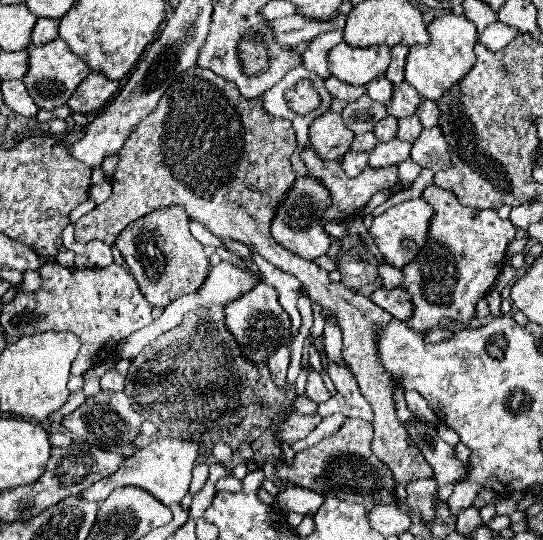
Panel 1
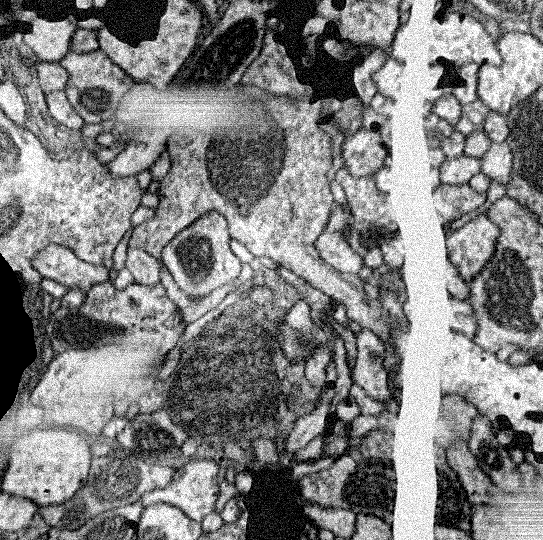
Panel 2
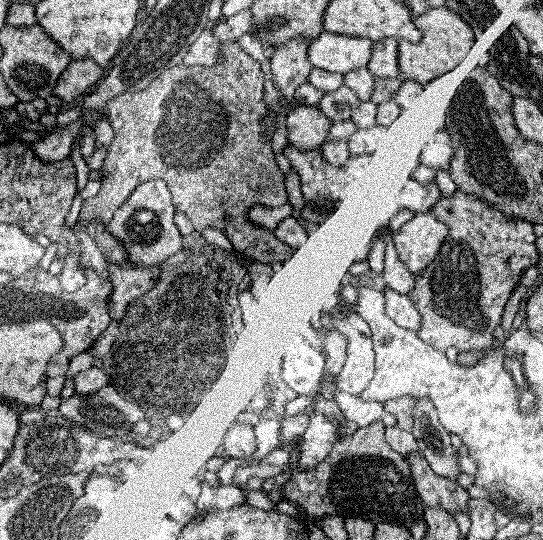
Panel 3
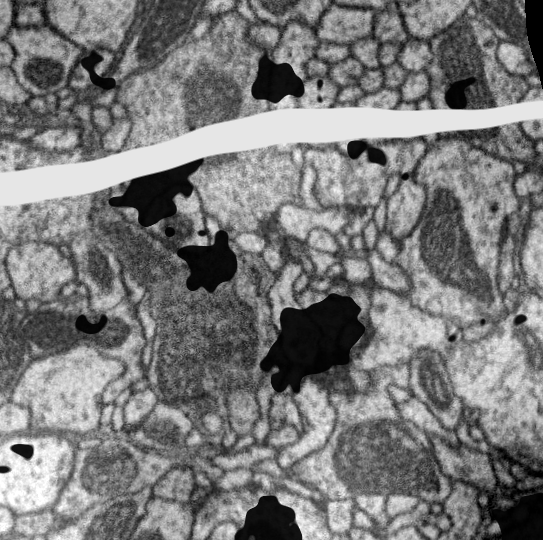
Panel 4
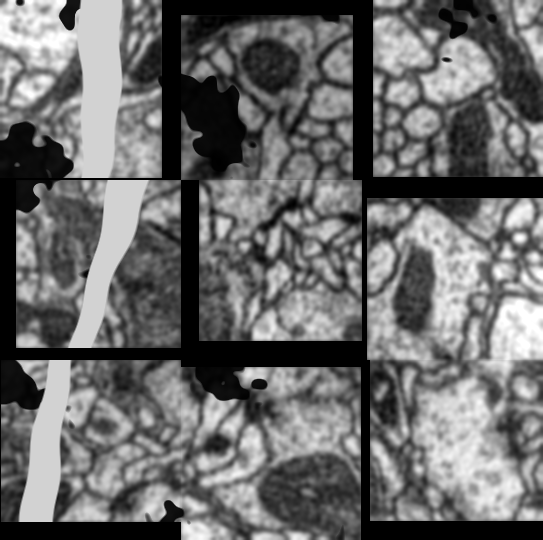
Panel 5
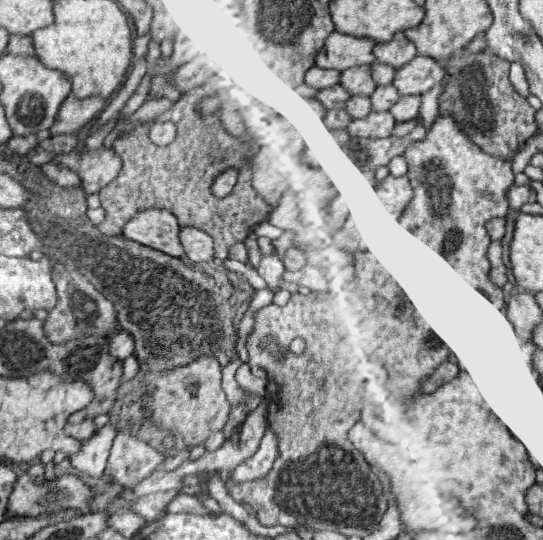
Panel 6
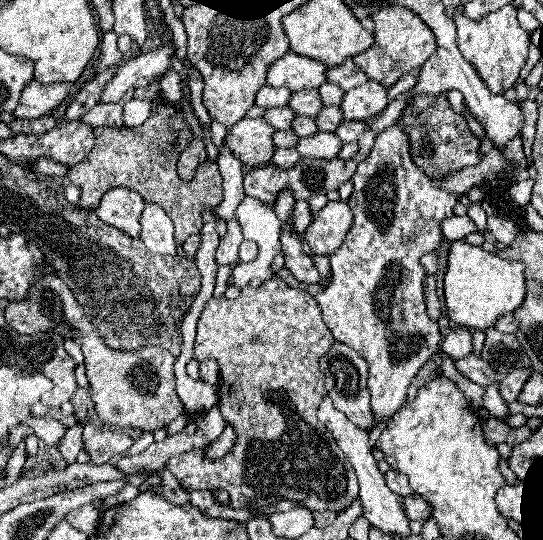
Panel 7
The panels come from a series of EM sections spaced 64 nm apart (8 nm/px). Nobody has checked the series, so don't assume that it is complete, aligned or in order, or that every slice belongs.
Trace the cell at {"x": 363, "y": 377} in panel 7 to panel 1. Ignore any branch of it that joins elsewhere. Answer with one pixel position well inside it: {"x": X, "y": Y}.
{"x": 448, "y": 470}

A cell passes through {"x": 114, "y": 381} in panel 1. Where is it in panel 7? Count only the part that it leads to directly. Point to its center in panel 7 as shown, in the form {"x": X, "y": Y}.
{"x": 72, "y": 445}

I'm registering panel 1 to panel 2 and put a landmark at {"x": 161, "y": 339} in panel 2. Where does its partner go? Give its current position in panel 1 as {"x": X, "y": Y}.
{"x": 119, "y": 326}

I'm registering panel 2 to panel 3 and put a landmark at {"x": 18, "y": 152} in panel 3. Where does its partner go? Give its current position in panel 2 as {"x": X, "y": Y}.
{"x": 81, "y": 171}

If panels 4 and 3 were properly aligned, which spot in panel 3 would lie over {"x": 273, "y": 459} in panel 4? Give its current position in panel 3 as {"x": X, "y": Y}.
{"x": 257, "y": 478}

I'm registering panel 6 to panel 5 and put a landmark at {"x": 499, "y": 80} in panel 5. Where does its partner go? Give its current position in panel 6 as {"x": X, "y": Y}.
{"x": 494, "y": 26}

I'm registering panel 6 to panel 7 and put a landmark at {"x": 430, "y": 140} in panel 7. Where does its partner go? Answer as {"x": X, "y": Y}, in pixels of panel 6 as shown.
{"x": 487, "y": 109}

